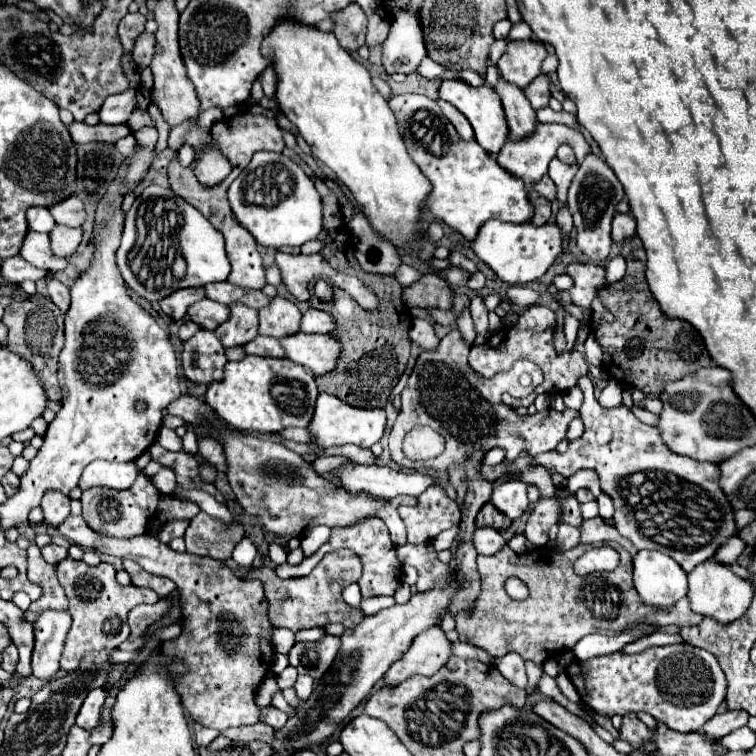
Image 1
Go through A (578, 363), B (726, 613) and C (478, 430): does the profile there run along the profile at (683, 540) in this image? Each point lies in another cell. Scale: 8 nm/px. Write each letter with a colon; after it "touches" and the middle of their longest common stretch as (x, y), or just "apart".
A: touches (580, 378)
B: touches (699, 563)
C: touches (544, 452)

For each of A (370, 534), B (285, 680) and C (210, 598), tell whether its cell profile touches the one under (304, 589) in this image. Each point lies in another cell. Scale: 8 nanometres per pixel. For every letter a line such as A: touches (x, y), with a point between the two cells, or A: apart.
A: touches (317, 563)
B: apart
C: touches (265, 598)

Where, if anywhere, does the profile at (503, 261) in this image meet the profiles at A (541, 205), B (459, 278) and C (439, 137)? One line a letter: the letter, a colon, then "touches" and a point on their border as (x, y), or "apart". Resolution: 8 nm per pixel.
A: touches (536, 225)
B: apart
C: touches (499, 220)

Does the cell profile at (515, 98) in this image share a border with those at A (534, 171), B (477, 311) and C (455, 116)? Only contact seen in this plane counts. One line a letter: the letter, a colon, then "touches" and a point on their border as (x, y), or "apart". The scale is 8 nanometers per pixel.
A: touches (527, 137)
B: apart
C: apart

